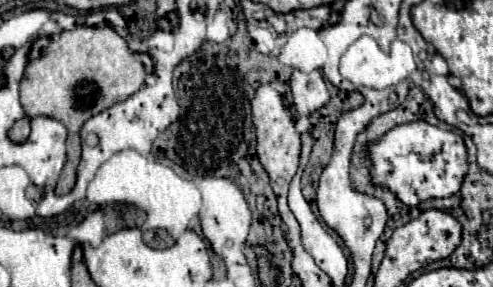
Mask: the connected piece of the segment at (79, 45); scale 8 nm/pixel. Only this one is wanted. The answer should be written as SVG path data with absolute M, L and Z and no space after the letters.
M78 25L72 31L62 31L46 49L42 49L38 59L28 63L26 75L20 83L20 101L28 119L46 115L62 121L68 129L68 161L60 173L56 187L58 195L70 193L76 185L76 169L80 163L80 129L84 121L140 91L146 83L146 76L153 71L154 63L150 55L135 54L128 47L126 37L118 35L112 27L86 25Z

